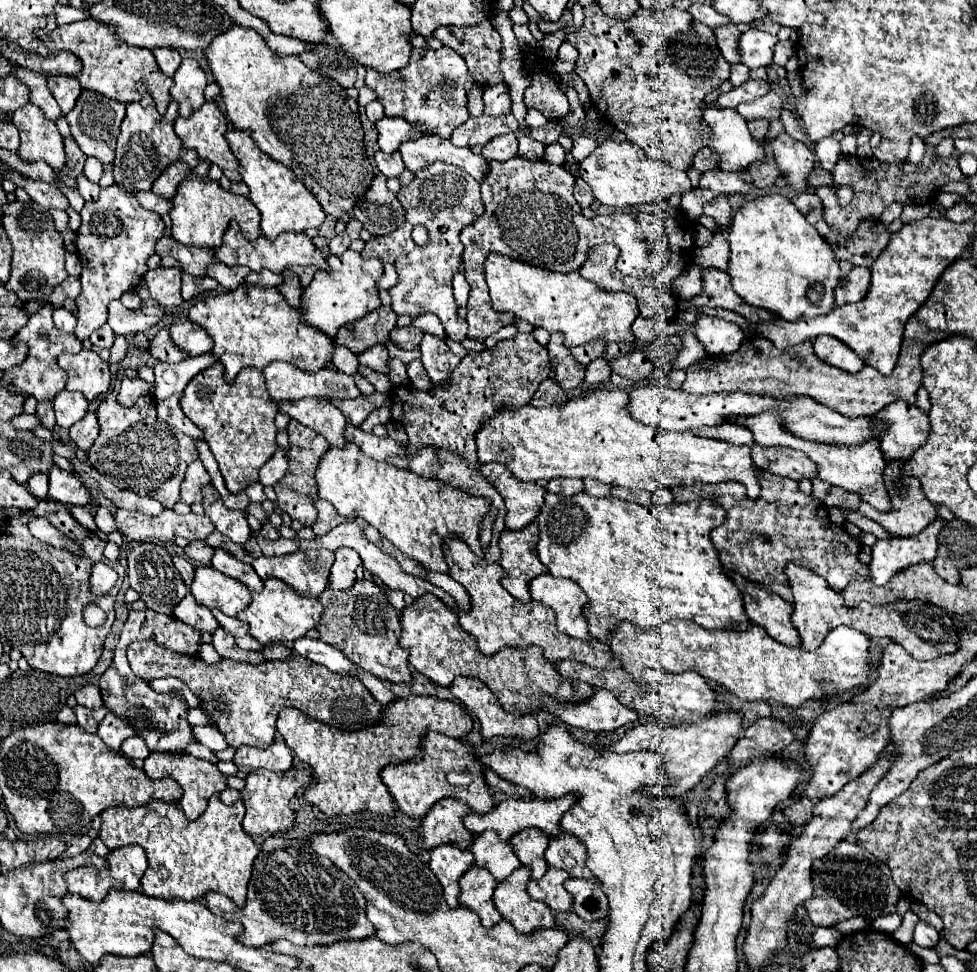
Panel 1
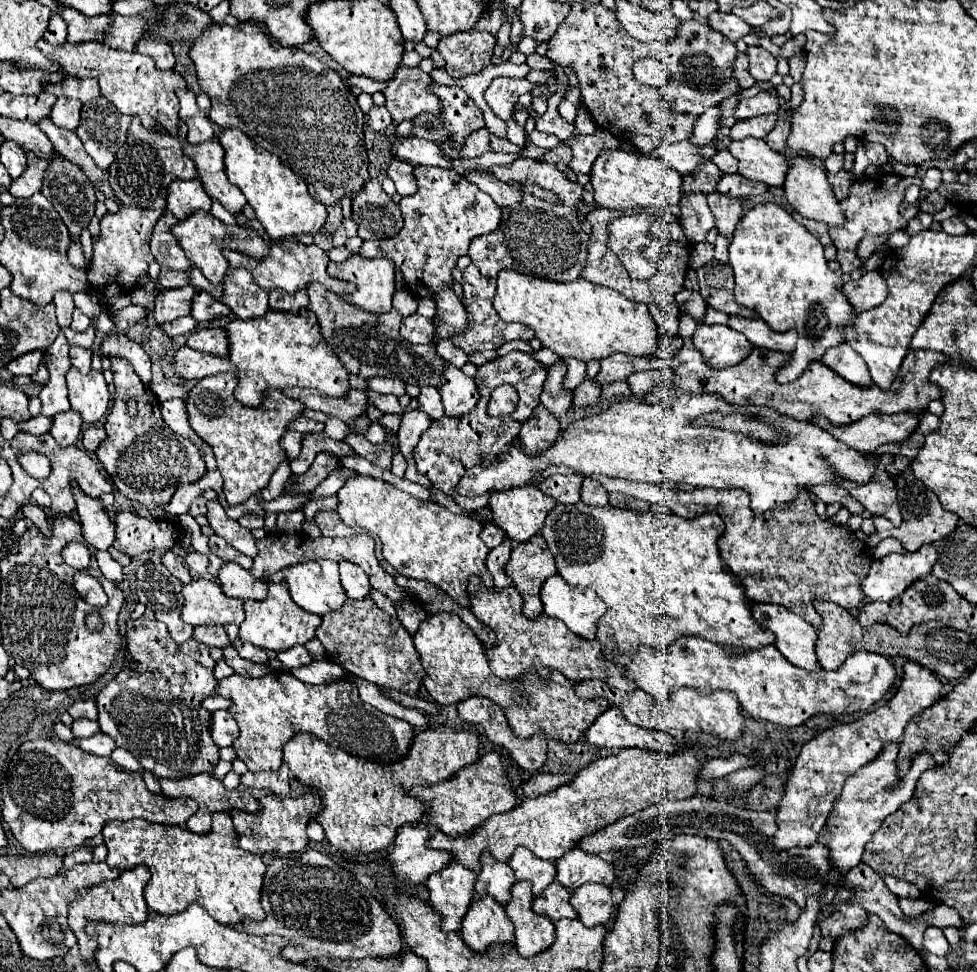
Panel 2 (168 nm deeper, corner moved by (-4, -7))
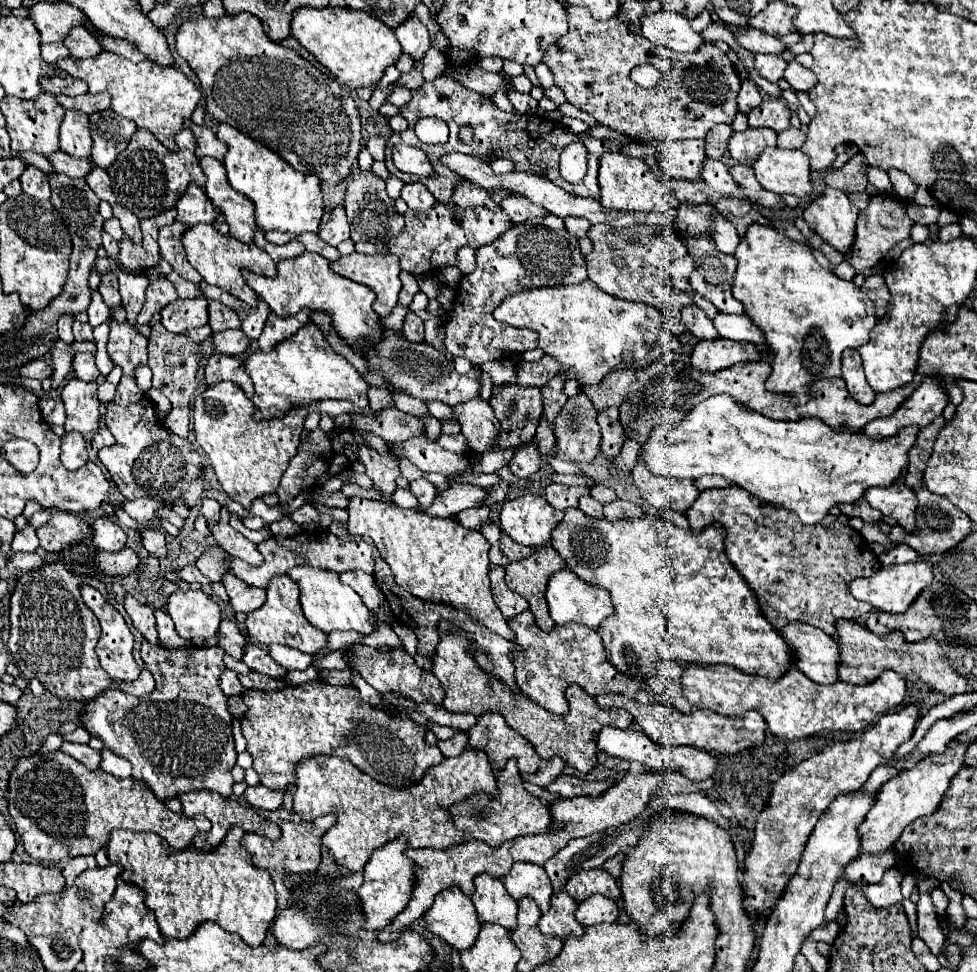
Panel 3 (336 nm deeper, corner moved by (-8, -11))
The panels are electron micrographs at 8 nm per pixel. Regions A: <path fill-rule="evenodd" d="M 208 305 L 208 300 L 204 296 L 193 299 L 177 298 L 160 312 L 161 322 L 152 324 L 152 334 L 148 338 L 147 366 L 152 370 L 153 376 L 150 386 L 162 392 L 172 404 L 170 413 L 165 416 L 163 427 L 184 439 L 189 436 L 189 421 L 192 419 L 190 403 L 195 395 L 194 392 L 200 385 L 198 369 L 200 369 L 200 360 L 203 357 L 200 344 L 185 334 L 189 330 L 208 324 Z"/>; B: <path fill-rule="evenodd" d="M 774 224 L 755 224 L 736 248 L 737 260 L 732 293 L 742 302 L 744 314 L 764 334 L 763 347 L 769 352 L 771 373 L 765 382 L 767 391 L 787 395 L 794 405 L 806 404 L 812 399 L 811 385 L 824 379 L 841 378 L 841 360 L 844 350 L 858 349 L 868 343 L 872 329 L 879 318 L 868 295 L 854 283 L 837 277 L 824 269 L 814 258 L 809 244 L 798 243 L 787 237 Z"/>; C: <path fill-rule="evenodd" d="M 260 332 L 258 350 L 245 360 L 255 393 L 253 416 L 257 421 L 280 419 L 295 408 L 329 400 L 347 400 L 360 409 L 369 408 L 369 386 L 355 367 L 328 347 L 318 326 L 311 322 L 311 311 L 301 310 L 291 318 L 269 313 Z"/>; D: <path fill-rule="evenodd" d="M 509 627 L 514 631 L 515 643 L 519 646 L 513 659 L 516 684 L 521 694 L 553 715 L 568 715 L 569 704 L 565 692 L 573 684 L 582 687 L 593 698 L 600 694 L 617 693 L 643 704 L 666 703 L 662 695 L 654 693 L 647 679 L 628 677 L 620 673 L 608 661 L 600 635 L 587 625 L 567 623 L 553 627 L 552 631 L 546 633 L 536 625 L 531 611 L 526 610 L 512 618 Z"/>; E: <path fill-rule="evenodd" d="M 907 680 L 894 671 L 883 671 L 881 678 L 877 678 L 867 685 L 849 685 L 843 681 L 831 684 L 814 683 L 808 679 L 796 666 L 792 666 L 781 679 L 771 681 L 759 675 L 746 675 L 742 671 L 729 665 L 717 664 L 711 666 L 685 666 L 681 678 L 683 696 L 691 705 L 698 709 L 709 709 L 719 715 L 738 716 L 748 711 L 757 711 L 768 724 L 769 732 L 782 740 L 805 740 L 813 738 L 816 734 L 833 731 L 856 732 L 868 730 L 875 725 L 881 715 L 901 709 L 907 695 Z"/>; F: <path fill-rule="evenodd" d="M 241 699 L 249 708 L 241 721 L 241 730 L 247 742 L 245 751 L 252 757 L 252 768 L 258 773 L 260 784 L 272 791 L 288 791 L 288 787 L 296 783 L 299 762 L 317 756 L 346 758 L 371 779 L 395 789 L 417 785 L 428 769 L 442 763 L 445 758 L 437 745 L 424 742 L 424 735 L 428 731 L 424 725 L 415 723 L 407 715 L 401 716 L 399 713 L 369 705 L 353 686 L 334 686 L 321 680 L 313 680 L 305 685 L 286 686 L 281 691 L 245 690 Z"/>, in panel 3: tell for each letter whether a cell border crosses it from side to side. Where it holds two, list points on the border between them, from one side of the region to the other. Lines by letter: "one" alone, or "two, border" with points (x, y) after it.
A: two, border (161, 321), (161, 324), (169, 332), (184, 334)
B: one
C: two, border (310, 322), (304, 324), (290, 337), (280, 342), (267, 353), (258, 350)
D: one
E: one
F: one

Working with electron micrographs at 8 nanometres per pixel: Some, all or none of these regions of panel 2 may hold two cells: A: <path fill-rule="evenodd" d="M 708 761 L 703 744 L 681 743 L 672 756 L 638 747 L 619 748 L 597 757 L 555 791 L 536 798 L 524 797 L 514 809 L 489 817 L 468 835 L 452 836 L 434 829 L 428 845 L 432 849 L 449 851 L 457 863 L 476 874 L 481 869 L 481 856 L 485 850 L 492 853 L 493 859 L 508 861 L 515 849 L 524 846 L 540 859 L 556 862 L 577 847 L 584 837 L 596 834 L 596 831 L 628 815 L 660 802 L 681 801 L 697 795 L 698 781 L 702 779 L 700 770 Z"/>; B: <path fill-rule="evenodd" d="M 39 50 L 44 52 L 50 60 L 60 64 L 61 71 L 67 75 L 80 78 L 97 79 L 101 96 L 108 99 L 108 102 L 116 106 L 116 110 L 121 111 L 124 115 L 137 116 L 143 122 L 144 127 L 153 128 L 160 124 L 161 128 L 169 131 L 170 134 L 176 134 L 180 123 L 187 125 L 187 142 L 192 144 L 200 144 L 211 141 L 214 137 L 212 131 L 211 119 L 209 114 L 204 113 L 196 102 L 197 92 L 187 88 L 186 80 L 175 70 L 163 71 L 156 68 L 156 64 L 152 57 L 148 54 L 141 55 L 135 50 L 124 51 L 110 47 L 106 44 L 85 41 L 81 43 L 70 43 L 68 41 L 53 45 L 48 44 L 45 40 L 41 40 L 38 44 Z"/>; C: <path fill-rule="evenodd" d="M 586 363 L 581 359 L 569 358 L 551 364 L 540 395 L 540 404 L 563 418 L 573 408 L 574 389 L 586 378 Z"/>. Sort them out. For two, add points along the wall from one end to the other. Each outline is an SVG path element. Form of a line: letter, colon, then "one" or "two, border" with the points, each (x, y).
A: one
B: two, border (186, 88), (179, 88), (175, 92), (175, 96), (178, 99), (177, 114), (180, 122)
C: two, border (564, 360), (566, 374), (563, 378), (563, 384), (573, 391)

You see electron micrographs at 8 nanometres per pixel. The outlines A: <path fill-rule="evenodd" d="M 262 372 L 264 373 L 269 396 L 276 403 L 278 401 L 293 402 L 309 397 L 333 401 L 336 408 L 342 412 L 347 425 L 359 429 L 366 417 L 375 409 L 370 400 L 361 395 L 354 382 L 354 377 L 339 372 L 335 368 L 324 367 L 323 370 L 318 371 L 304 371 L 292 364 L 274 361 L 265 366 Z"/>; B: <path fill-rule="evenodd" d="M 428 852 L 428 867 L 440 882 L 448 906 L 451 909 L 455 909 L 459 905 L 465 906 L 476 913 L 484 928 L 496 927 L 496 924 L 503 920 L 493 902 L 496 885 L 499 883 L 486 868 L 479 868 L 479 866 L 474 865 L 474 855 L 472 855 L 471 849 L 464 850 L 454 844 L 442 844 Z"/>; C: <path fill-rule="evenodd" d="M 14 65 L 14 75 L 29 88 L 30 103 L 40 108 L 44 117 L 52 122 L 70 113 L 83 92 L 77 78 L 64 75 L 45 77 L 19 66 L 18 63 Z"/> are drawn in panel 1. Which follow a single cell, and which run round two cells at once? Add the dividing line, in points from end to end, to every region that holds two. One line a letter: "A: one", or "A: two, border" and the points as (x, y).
A: two, border (361, 395), (337, 399), (334, 402)
B: two, border (473, 865), (458, 880), (460, 891), (457, 899), (459, 904)
C: two, border (46, 77), (45, 84), (63, 114)

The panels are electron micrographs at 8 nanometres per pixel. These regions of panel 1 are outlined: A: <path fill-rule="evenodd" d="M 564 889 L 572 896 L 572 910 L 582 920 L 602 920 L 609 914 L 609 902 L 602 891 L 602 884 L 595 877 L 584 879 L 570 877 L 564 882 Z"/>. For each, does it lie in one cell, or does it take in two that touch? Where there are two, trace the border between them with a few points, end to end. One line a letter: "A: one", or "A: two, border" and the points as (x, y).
A: one

